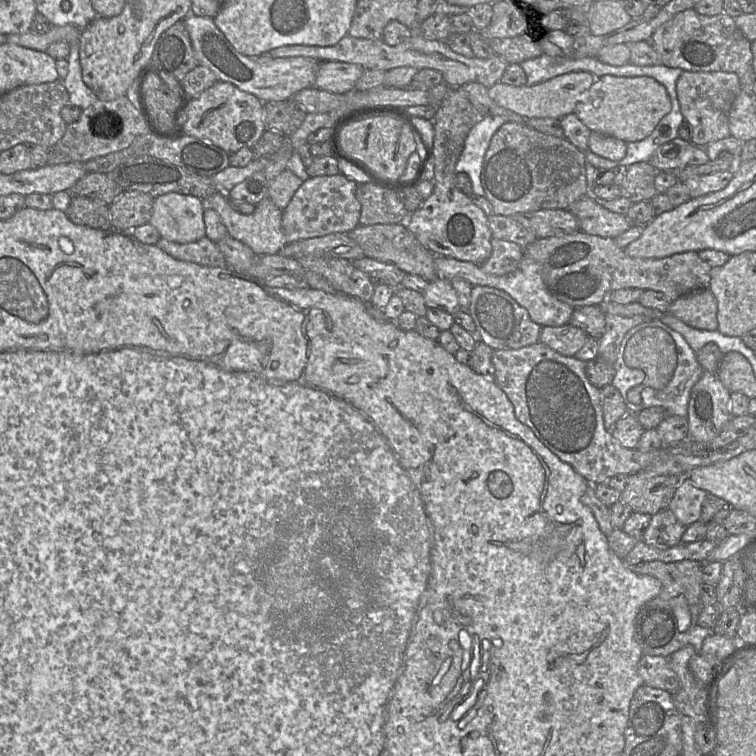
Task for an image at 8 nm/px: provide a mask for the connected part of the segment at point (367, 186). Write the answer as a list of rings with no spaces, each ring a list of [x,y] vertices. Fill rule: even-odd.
[[[371,182],[357,184],[356,197],[361,204],[360,225],[405,223],[410,215],[398,192]]]

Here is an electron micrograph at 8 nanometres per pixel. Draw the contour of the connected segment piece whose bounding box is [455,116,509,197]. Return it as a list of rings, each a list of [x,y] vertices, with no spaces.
[[[504,116],[480,117],[479,121],[469,131],[464,148],[459,157],[455,172],[466,173],[472,183],[475,194],[485,197],[481,183],[481,171],[486,151],[497,130],[509,120]]]

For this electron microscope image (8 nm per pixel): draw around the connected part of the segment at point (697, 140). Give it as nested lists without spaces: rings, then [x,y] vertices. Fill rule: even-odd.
[[[684,71],[677,80],[676,94],[684,120],[692,126],[690,142],[699,147],[727,138],[730,135],[729,113],[732,104],[741,91],[741,82],[733,72]]]

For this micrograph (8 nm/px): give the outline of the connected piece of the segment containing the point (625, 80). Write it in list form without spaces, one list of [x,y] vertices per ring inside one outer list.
[[[604,75],[582,95],[574,113],[591,131],[629,143],[648,137],[671,108],[666,88],[654,78]]]

